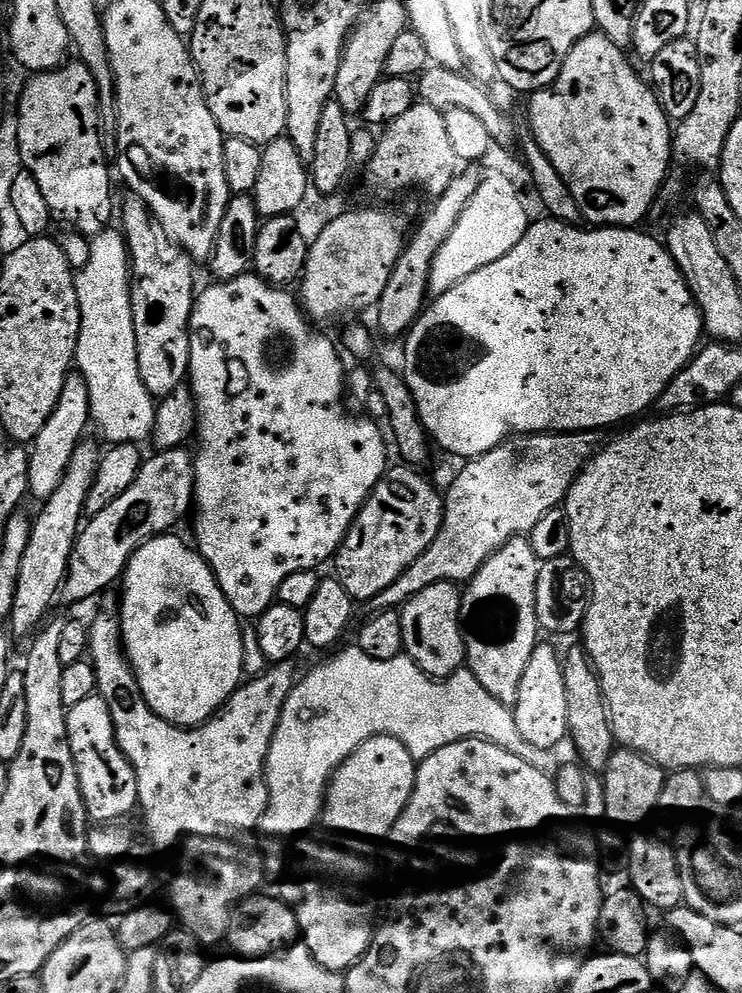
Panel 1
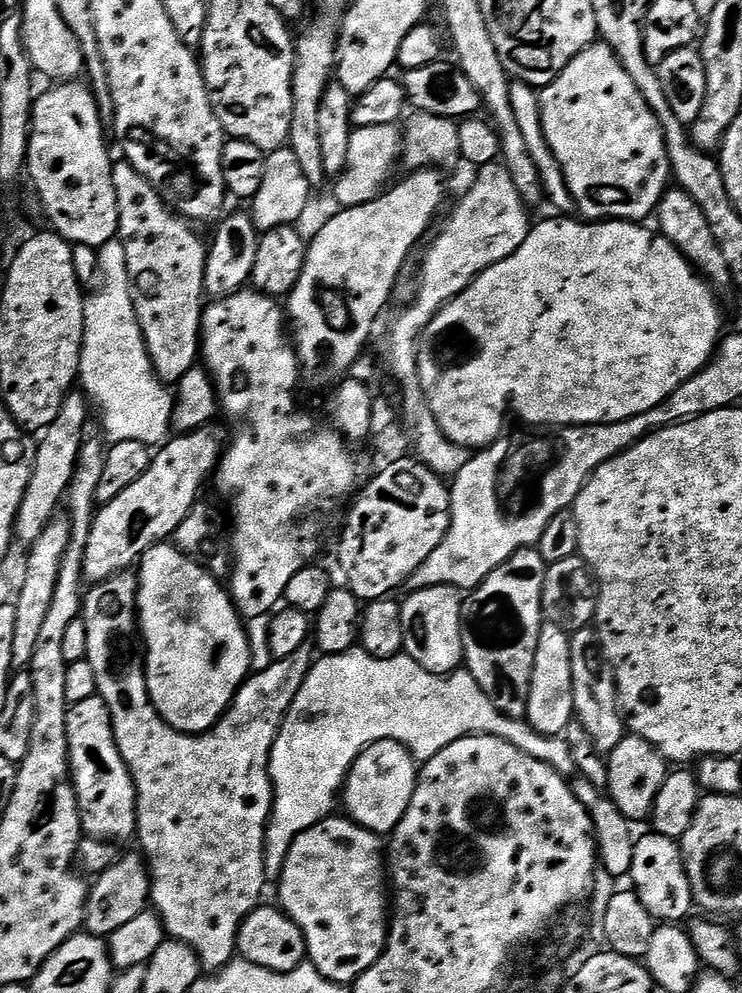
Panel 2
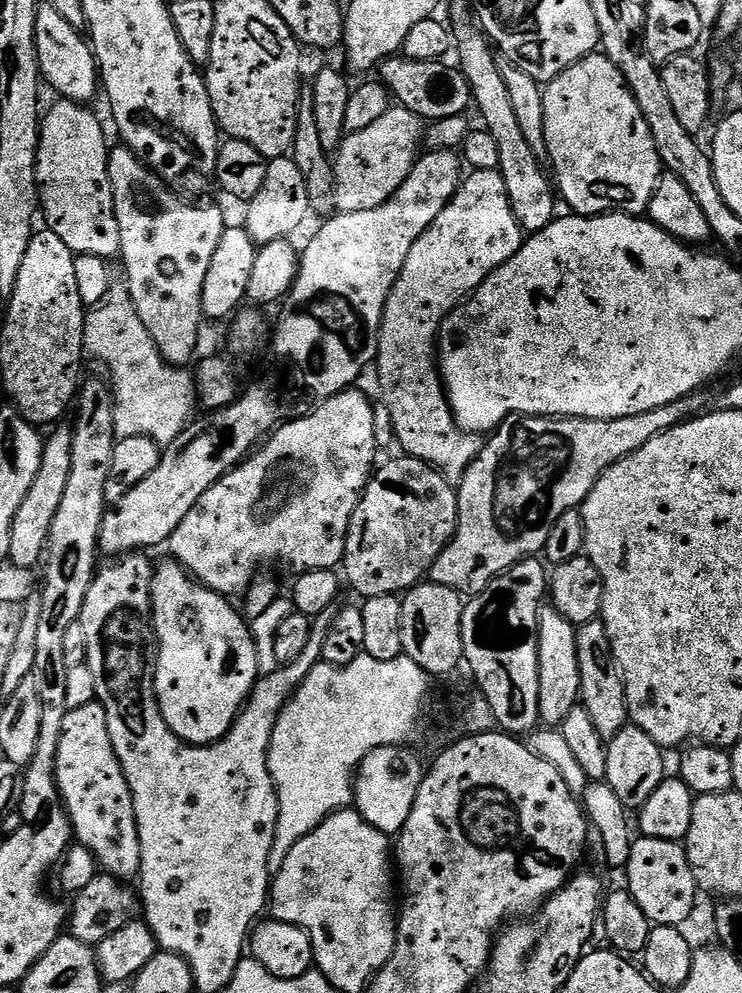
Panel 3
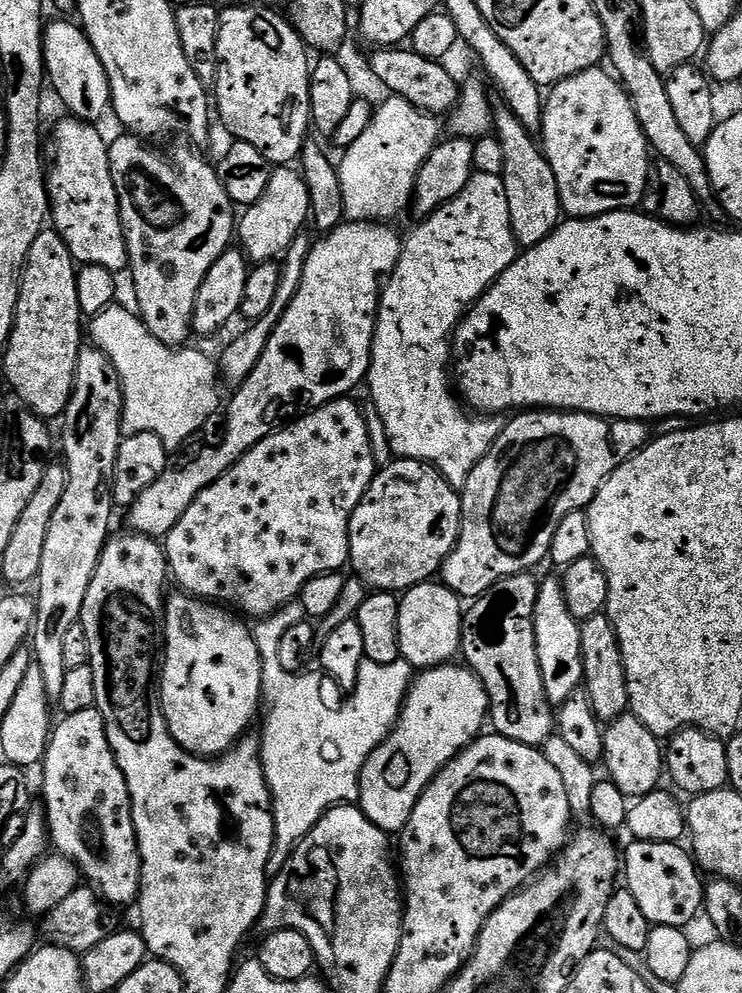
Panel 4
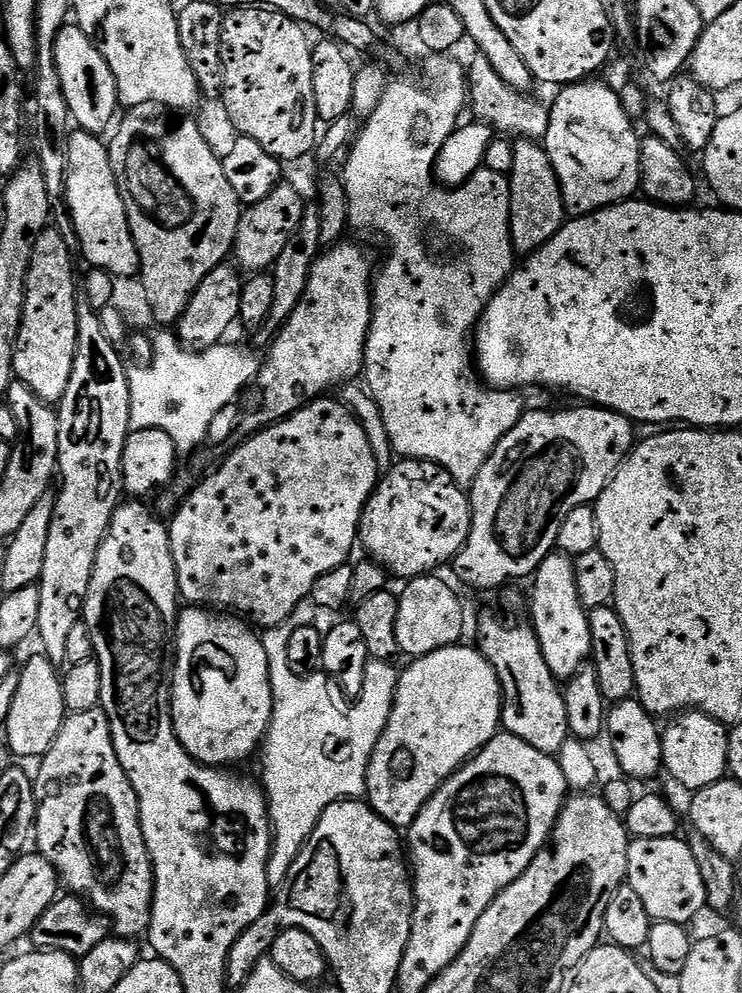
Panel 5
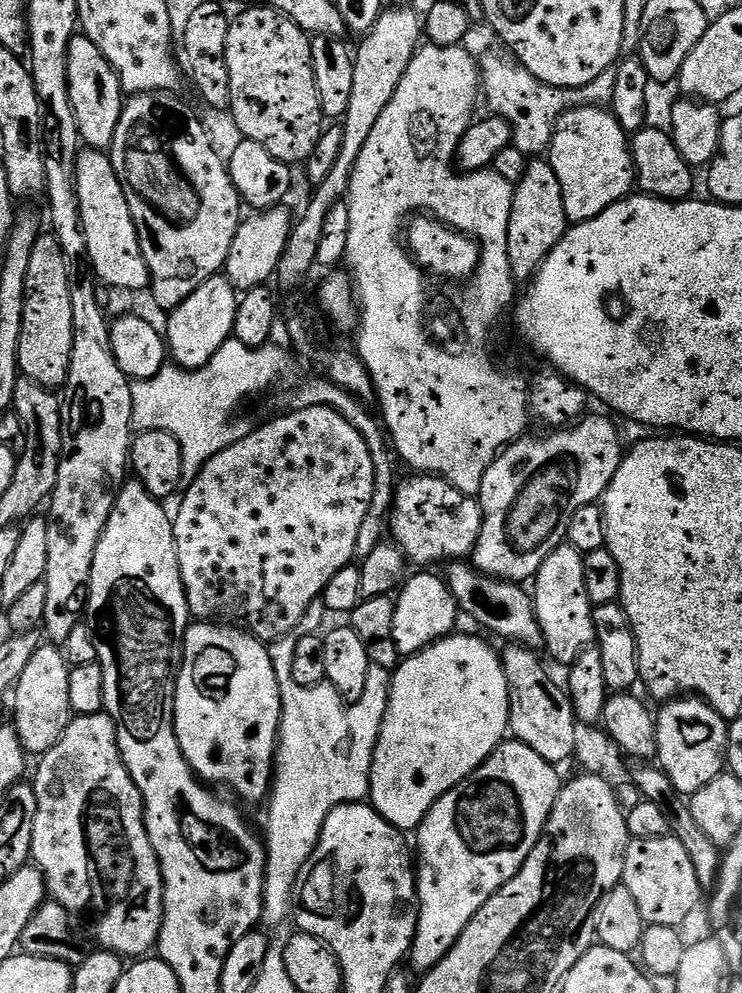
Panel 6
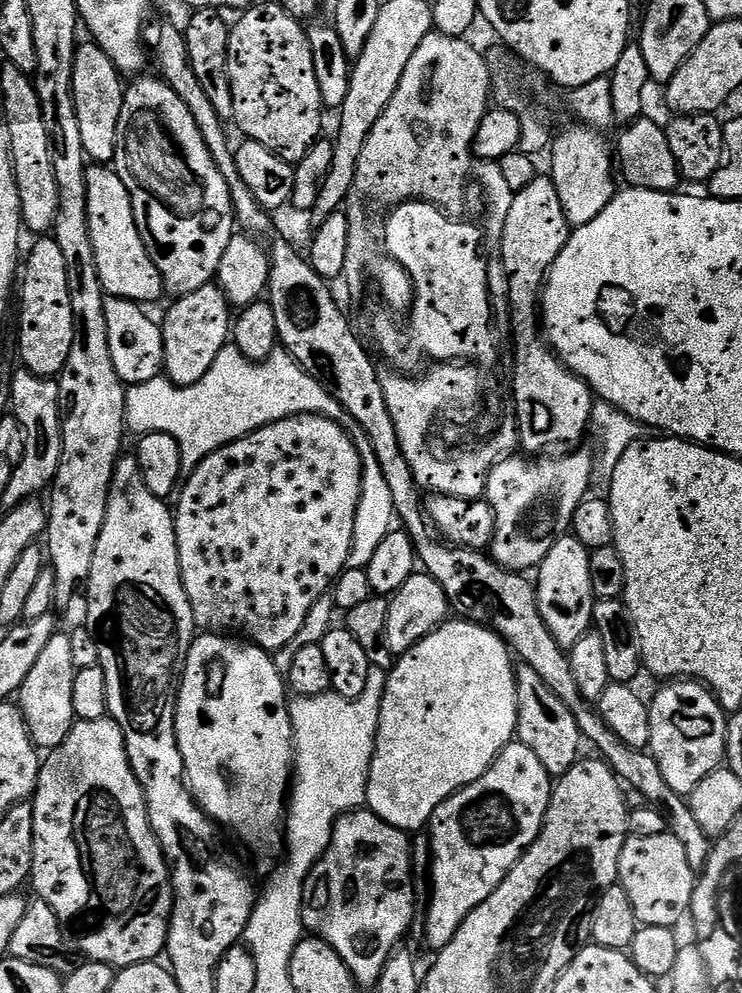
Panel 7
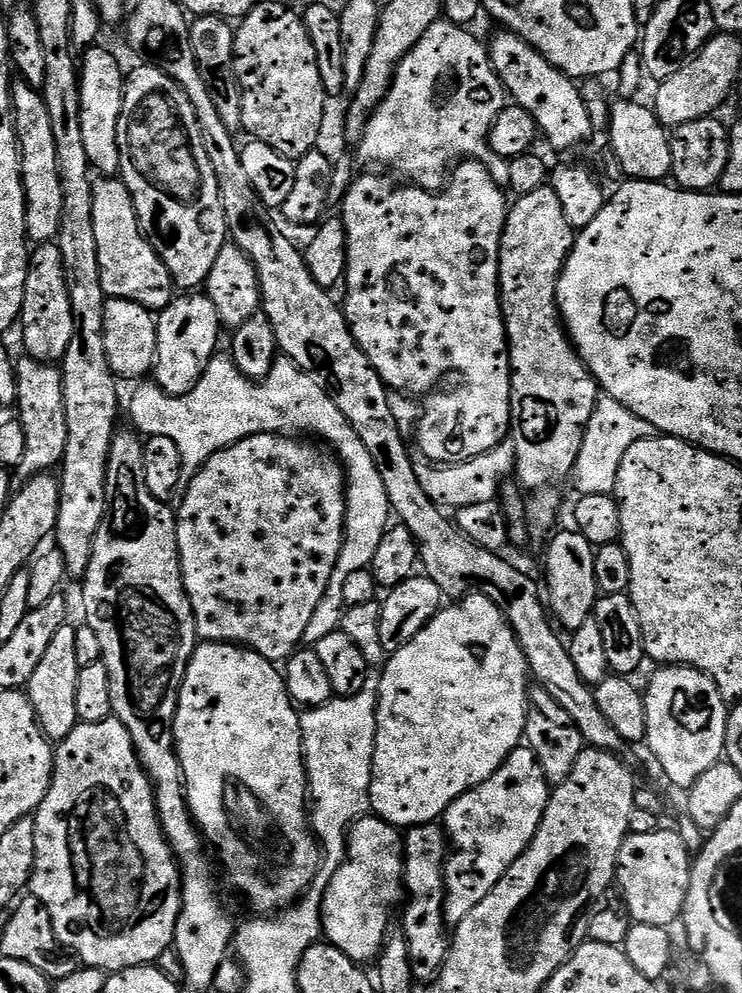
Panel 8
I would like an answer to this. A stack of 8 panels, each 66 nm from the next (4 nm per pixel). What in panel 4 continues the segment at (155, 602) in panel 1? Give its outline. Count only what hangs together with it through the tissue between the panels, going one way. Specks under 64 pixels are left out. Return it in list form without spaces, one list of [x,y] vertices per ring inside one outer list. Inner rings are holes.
[[[183,590],[177,593],[177,596],[169,595],[164,606],[166,659],[158,680],[160,705],[170,734],[187,752],[193,752],[201,758],[223,756],[251,729],[248,727],[260,708],[264,690],[260,651],[253,629],[247,628],[239,615],[215,602],[205,602],[199,596],[190,596]]]

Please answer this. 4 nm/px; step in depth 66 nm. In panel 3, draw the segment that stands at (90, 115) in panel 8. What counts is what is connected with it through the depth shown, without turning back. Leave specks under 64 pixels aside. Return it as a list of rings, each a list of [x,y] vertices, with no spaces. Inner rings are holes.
[[[50,2],[41,3],[36,19],[36,49],[40,59],[40,74],[63,99],[87,105],[98,92],[98,69],[92,45],[82,35],[81,29],[70,26]]]

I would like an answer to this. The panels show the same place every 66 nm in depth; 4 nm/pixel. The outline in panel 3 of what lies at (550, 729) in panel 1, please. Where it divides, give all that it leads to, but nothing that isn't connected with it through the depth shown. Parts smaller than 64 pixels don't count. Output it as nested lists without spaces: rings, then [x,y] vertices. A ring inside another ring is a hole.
[[[541,607],[538,618],[538,710],[540,724],[560,726],[580,704],[580,675],[578,674],[577,625],[566,622],[558,610]]]

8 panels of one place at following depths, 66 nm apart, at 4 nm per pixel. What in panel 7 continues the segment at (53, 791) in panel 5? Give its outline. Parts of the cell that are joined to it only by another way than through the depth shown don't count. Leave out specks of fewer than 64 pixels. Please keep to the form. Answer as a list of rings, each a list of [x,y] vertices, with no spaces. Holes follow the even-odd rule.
[[[111,718],[103,720],[77,720],[73,724],[70,734],[66,734],[66,742],[51,749],[43,757],[36,790],[30,800],[32,813],[34,814],[34,850],[32,851],[32,874],[30,877],[30,888],[35,895],[48,903],[50,910],[60,920],[66,929],[67,935],[85,952],[88,960],[97,960],[108,964],[111,968],[129,968],[135,964],[146,964],[157,959],[156,955],[165,951],[168,942],[168,927],[172,917],[172,881],[168,859],[164,857],[162,846],[150,826],[148,807],[142,786],[134,774],[134,770],[128,761],[126,754],[126,742],[124,735],[116,721]]]

